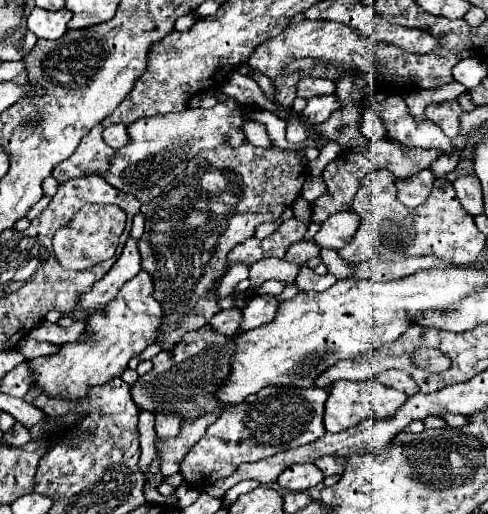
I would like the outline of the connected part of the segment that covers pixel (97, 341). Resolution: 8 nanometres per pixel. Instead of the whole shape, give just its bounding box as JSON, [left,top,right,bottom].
[24,272,162,406]

